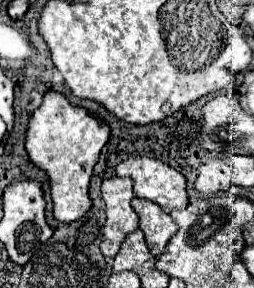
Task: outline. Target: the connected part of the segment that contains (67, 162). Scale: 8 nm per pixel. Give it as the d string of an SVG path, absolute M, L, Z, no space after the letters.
M50 90L44 94L42 104L34 110L28 132L26 132L26 150L30 160L46 170L50 178L50 190L54 200L54 218L60 222L80 220L90 204L88 184L98 162L100 150L110 138L110 126L88 114L84 108L74 106L62 92Z

